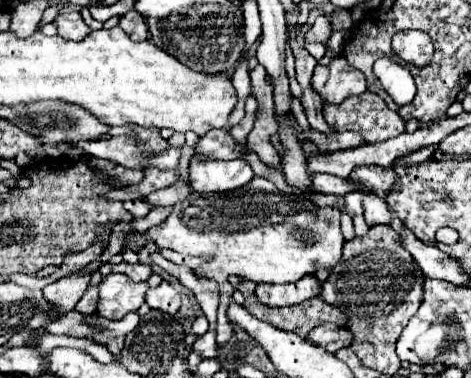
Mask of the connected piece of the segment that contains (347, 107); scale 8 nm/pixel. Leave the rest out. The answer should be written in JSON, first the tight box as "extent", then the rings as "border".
{"extent":[323,91,405,143],"border":[[[365,91],[365,95],[349,97],[339,105],[323,103],[323,117],[331,129],[335,129],[335,131],[357,131],[357,133],[361,133],[361,137],[367,143],[385,141],[385,139],[397,137],[405,131],[405,121],[397,117],[397,111],[391,111],[385,105],[385,101],[377,93],[371,93],[371,91]]]}

